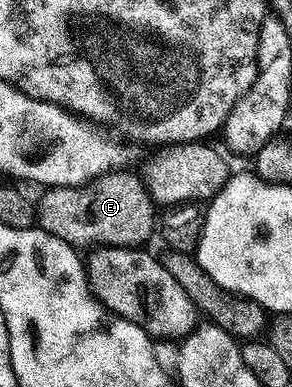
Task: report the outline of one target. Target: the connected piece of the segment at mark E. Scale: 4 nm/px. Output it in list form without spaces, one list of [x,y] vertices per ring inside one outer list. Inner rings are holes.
[[[129,169],[116,170],[113,174],[102,174],[85,182],[83,186],[51,186],[41,191],[42,199],[36,202],[36,222],[52,236],[64,240],[75,248],[93,248],[96,246],[129,246],[141,247],[150,237],[156,234],[156,203],[150,196],[145,181]]]

